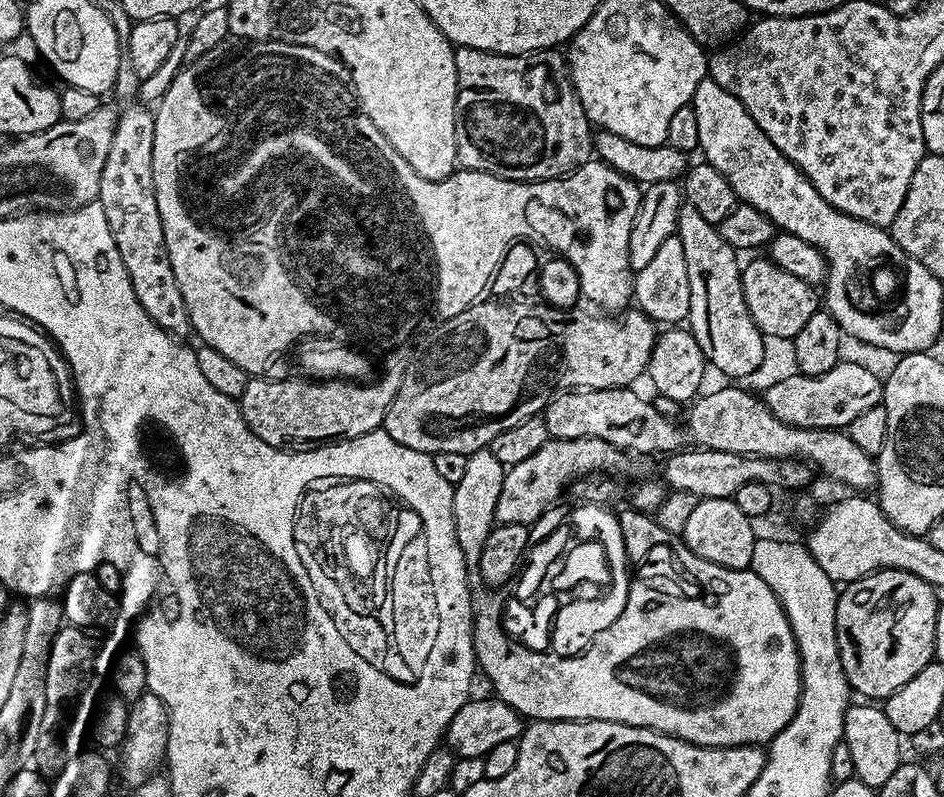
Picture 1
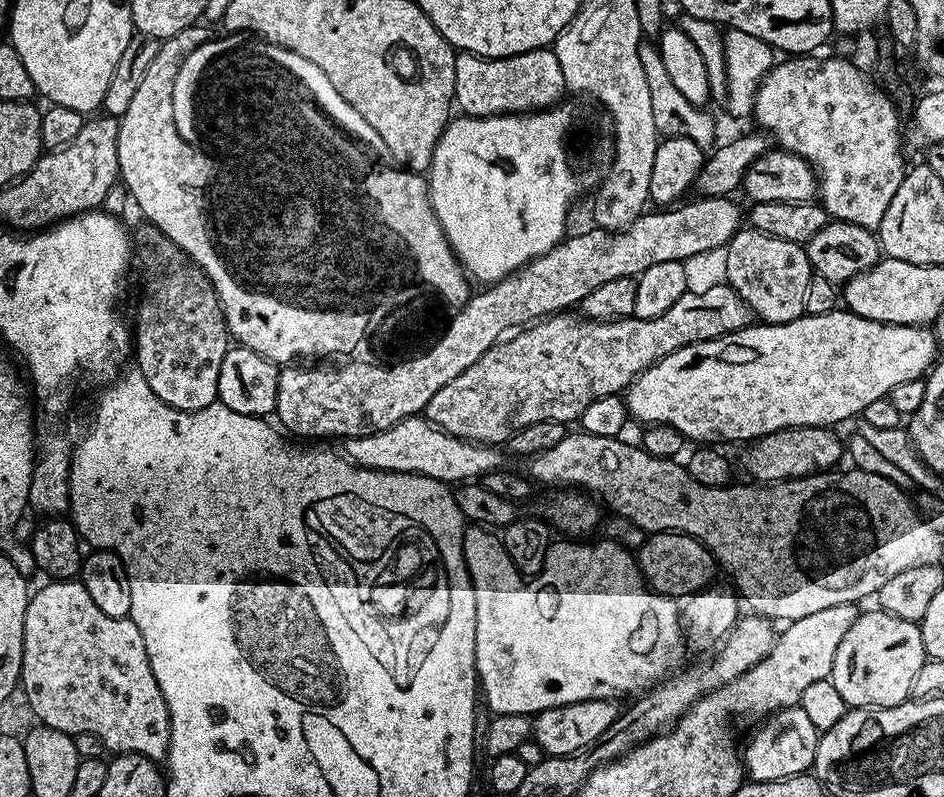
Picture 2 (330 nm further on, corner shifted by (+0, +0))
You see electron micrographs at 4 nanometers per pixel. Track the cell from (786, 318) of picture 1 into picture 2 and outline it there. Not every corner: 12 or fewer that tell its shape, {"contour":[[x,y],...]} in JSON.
{"contour":[[748,226],[726,282],[763,323],[805,315],[807,251]]}

